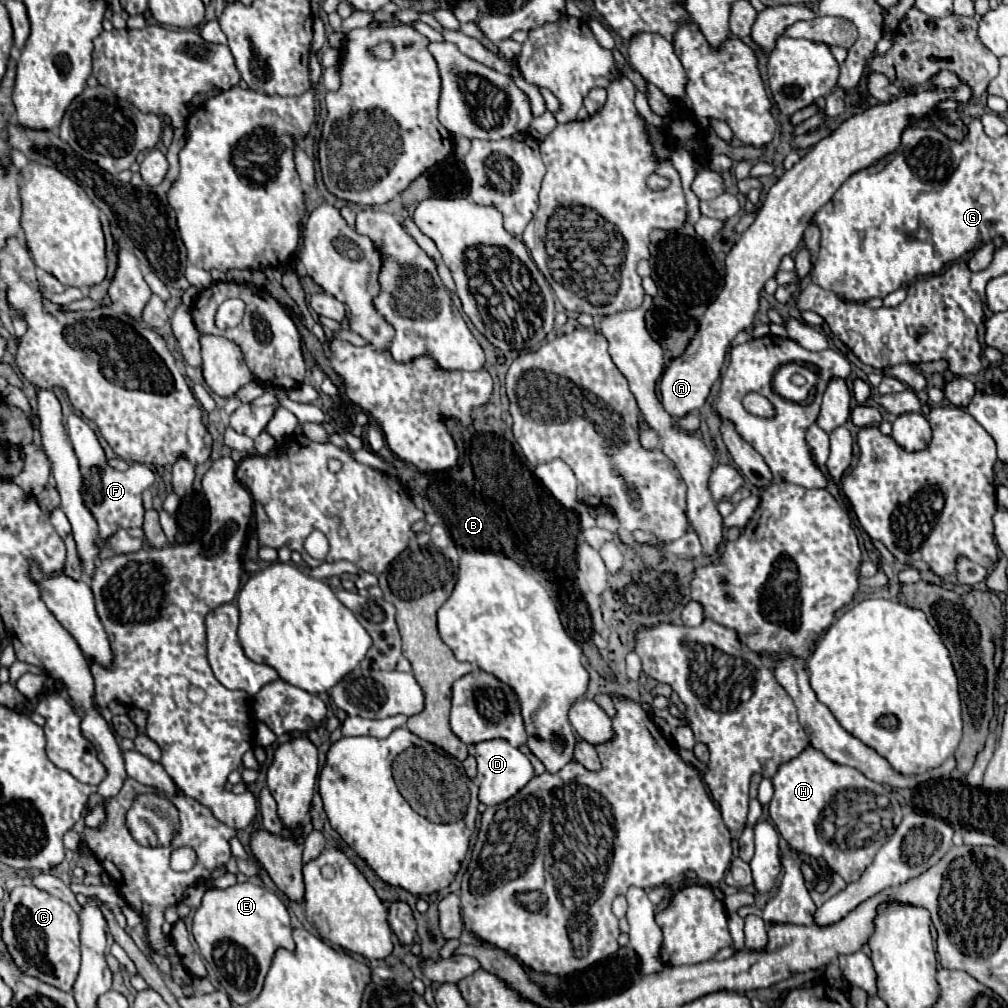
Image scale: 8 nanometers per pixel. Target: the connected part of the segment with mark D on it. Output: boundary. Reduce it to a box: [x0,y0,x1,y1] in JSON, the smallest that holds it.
[468,739,533,805]

